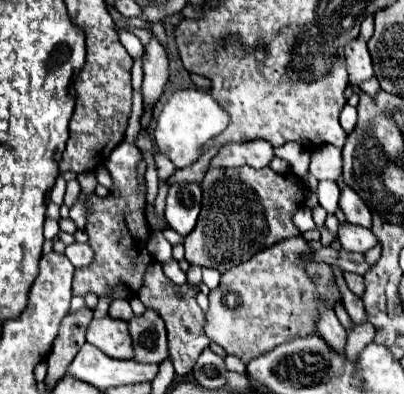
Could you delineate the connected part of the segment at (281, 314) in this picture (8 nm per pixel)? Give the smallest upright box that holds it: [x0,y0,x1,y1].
[205,235,341,365]

